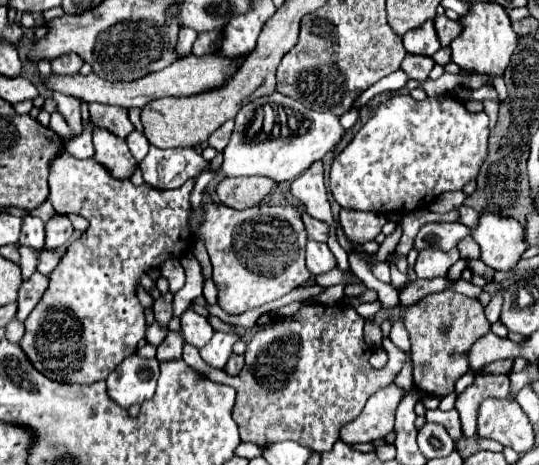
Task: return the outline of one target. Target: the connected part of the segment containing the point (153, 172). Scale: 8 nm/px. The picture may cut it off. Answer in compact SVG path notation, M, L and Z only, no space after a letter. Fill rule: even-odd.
M149 147L147 157L139 163L147 185L157 189L177 189L189 177L197 177L209 167L209 163L193 147L157 149Z

